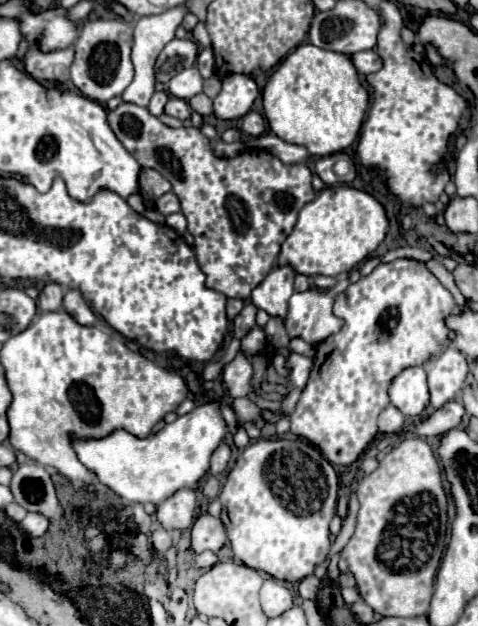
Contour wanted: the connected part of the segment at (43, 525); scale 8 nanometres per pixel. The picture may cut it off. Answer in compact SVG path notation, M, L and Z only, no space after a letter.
M28 513L20 523L18 523L18 527L20 527L20 531L22 533L26 533L26 535L30 535L30 537L42 537L44 533L46 533L46 529L48 529L48 519L46 517L40 517L40 513Z

